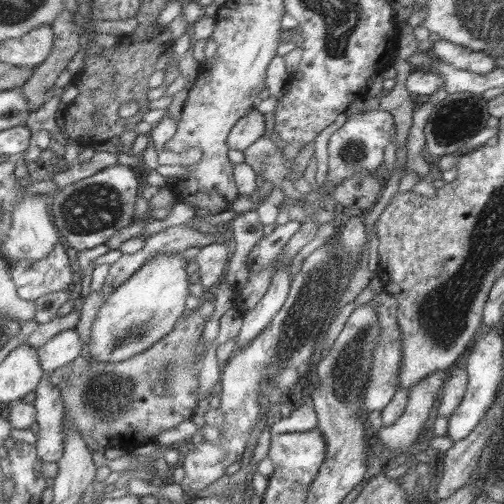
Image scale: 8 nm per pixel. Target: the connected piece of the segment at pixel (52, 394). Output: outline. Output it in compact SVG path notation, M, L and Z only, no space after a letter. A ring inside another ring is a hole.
M45 373L34 388L35 422L39 425L36 455L42 462L57 462L63 452L62 435L63 401L59 390L49 384L49 373Z

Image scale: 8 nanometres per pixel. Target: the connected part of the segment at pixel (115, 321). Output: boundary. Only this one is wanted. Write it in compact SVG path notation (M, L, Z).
M181 252L157 254L143 262L130 278L127 278L101 304L91 325L87 350L95 361L121 362L143 352L157 340L167 335L179 316L186 313L185 297L191 278L185 271L186 260Z

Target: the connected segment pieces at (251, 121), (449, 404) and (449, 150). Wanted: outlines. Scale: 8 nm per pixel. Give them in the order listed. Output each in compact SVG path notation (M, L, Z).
M251 107L243 117L234 122L227 136L226 146L243 152L257 138L260 138L263 132L265 132L263 114L259 113L255 107Z
M452 367L443 381L440 403L436 405L438 416L447 418L453 414L466 391L468 376L465 370Z
M455 92L447 94L443 100L433 105L423 129L425 147L423 156L426 162L433 163L443 155L451 155L466 144L466 141L479 130L483 130L489 117L486 100L482 94Z

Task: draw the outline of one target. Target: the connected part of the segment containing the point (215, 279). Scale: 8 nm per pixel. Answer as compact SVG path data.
M213 242L202 246L192 259L197 264L196 282L206 291L211 292L224 276L225 264L227 264L232 250L230 244Z

